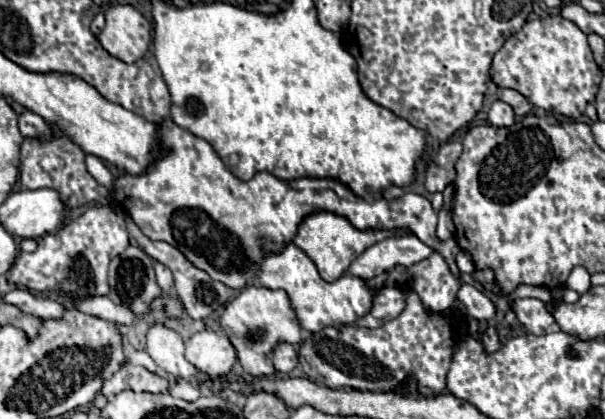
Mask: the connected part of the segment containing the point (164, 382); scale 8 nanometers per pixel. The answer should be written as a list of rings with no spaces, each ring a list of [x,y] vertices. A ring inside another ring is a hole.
[[[124,364],[112,380],[108,380],[102,388],[102,394],[106,398],[112,398],[120,394],[122,390],[134,390],[134,392],[168,392],[170,390],[170,380],[168,376],[156,376],[150,374],[144,366],[134,366],[134,364]]]

